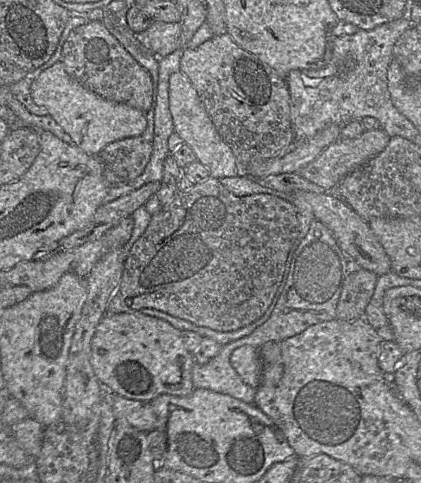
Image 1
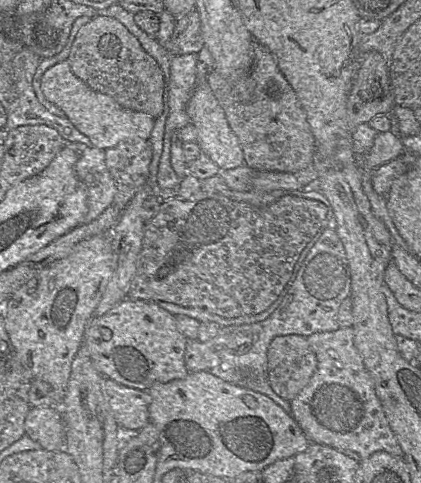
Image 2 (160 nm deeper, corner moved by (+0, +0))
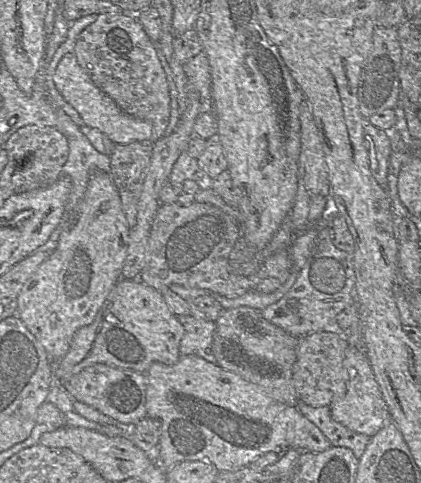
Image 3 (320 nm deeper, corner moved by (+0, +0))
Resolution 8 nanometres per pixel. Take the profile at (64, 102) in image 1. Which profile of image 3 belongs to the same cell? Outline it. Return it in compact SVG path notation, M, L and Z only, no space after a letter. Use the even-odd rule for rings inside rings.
M66 54L58 63L53 81L63 98L80 114L88 127L95 128L109 137L115 144L149 142L152 125L123 112L116 103L103 93L77 62L76 55Z

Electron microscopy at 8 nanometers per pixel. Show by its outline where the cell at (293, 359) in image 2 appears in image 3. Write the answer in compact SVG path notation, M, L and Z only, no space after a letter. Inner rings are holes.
M319 332L299 338L296 361L292 369L293 385L299 402L311 407L325 407L345 395L343 359L348 346L346 334Z

